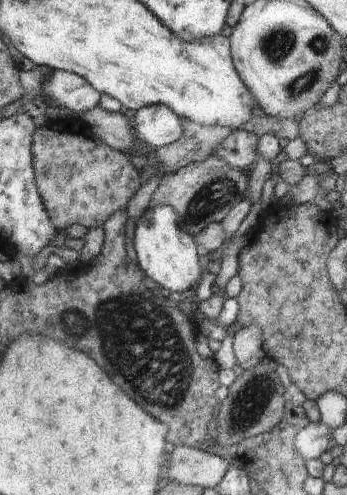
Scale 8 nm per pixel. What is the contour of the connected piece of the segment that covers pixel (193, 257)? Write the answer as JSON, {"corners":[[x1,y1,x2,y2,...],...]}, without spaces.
{"corners":[[158,204,144,210,136,224,136,232,130,246,130,252,141,270,146,273,146,281,158,284,167,290,170,296,182,297,182,290,192,290,200,276,200,262,196,254,196,244,190,233,179,227,178,213,172,206]]}

